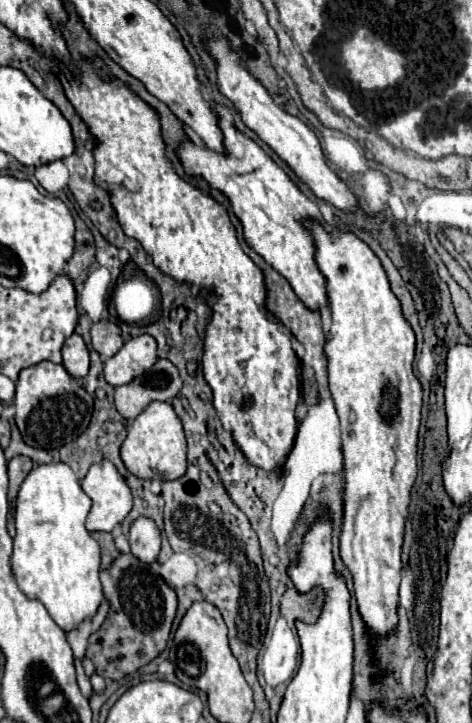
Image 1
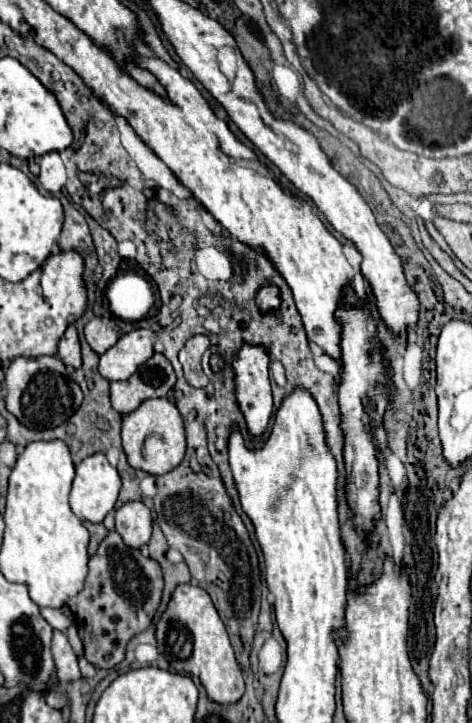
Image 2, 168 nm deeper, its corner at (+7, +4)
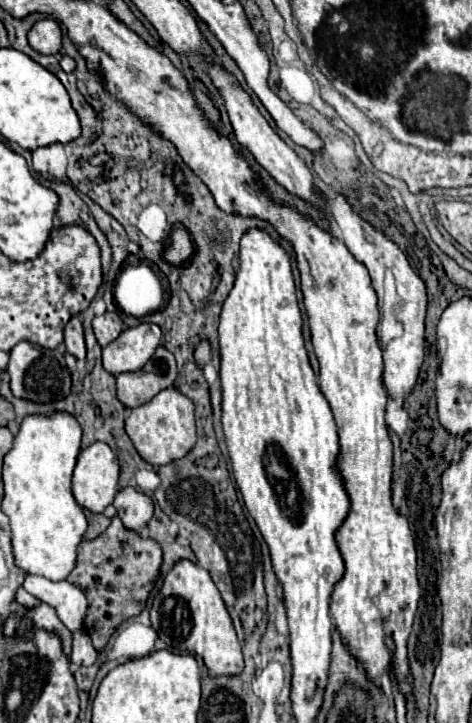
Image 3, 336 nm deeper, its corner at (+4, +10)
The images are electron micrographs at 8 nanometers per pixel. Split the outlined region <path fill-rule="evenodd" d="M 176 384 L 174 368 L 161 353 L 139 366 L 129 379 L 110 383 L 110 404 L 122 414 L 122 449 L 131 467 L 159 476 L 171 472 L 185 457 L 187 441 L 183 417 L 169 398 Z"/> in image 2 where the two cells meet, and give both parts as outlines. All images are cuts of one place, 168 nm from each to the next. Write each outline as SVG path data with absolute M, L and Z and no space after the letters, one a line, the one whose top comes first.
M153 353L129 379L110 383L110 404L119 414L131 414L145 400L171 396L175 384L171 362L163 354Z
M169 397L150 398L131 414L122 415L120 437L131 467L156 477L177 468L185 457L187 441L183 417Z

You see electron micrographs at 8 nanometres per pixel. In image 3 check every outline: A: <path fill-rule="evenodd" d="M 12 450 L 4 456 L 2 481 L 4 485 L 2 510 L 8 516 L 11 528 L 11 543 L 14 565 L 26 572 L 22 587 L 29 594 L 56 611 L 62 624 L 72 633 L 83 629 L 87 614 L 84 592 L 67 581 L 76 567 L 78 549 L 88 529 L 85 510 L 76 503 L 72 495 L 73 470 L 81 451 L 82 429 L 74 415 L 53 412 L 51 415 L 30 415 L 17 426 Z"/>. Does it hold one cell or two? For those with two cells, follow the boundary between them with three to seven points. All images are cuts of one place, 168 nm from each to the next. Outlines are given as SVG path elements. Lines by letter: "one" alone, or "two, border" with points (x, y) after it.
A: two, border (27, 575), (29, 573), (41, 575), (53, 581), (66, 580)

